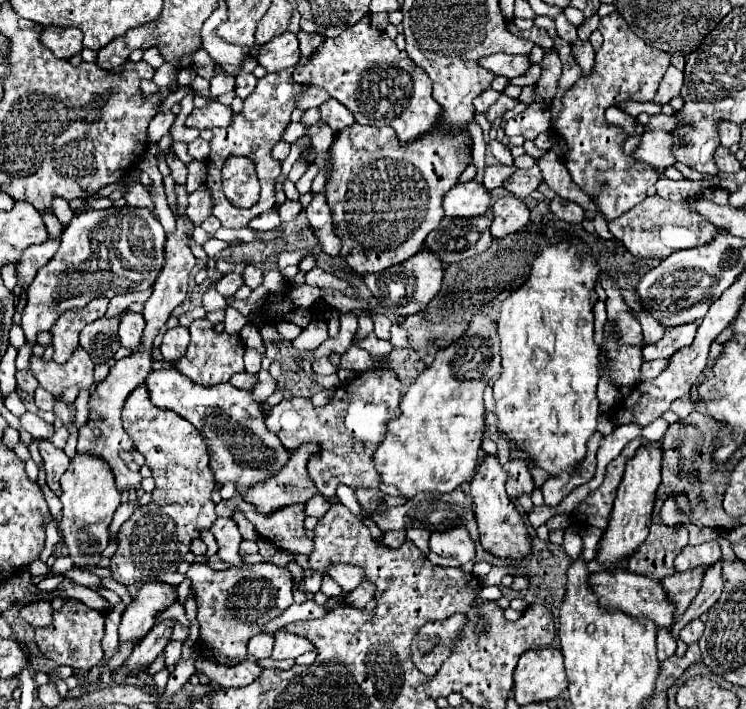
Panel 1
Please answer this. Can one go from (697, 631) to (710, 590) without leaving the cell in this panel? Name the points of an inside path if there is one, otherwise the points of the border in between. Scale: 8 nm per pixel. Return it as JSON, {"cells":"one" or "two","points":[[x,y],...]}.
{"cells":"two","points":[[678,640],[679,633],[686,626],[688,626],[689,623],[692,623],[695,619],[700,619]]}

